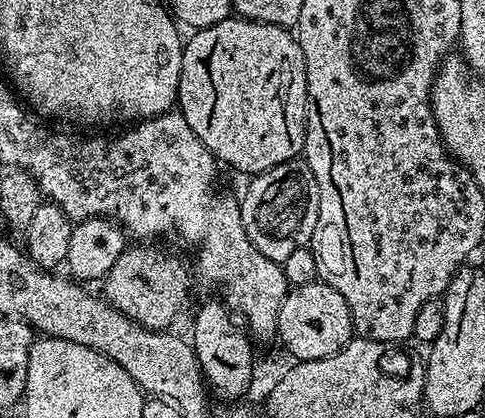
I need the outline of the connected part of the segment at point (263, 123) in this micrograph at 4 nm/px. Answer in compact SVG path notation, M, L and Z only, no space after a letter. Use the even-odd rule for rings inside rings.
M230 16L211 27L196 29L191 36L183 47L177 110L185 116L185 124L197 132L201 144L224 167L232 166L246 176L264 174L277 164L299 158L307 131L307 77L296 35L281 26Z

